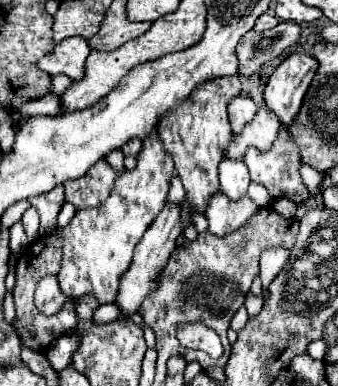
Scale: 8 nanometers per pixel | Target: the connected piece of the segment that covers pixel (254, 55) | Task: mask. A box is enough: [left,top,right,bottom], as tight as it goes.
[236,22,300,76]

